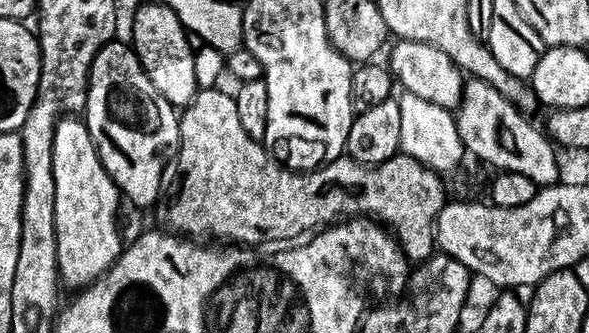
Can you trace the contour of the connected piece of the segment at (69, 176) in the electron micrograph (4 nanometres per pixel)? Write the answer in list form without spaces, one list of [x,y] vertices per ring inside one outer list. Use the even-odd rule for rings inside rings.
[[[64,116],[52,136],[52,176],[56,180],[56,256],[58,277],[74,288],[98,281],[118,259],[124,242],[118,235],[118,185],[111,180],[85,121]]]

